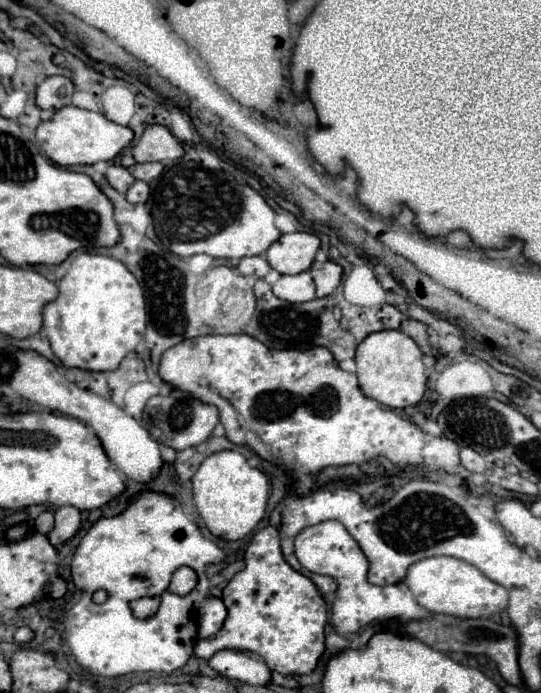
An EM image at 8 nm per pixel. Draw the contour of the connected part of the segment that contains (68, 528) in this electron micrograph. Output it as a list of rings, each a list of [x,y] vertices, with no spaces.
[[[60,506],[54,512],[54,528],[46,534],[50,544],[60,546],[64,544],[68,538],[72,538],[76,534],[76,530],[80,528],[80,510],[74,506]]]

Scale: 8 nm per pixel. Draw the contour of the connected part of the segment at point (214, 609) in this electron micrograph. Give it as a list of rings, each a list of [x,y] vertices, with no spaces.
[[[208,598],[206,606],[204,606],[204,616],[202,616],[202,622],[200,622],[198,636],[200,638],[214,636],[222,628],[226,616],[228,616],[228,612],[226,612],[224,602],[220,598]]]

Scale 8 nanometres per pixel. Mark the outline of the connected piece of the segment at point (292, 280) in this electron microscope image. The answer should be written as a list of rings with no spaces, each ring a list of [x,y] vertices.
[[[300,272],[294,276],[280,276],[280,280],[276,284],[272,284],[272,292],[274,292],[274,296],[278,296],[280,300],[286,300],[290,304],[308,302],[308,300],[316,298],[314,280],[312,280],[310,272]]]

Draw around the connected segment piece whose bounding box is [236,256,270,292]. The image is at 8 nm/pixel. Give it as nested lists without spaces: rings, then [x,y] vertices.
[[[248,256],[248,258],[242,258],[240,260],[240,264],[236,266],[236,270],[252,282],[252,292],[254,292],[256,280],[258,278],[264,278],[270,272],[270,264],[266,262],[264,256]]]

